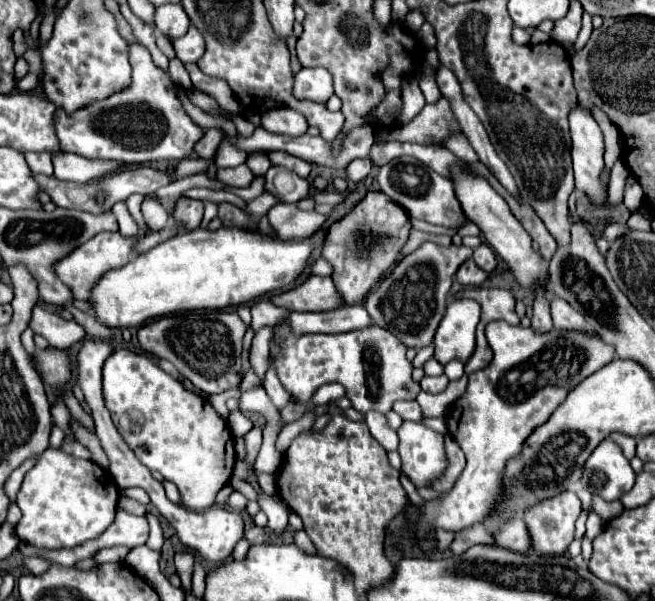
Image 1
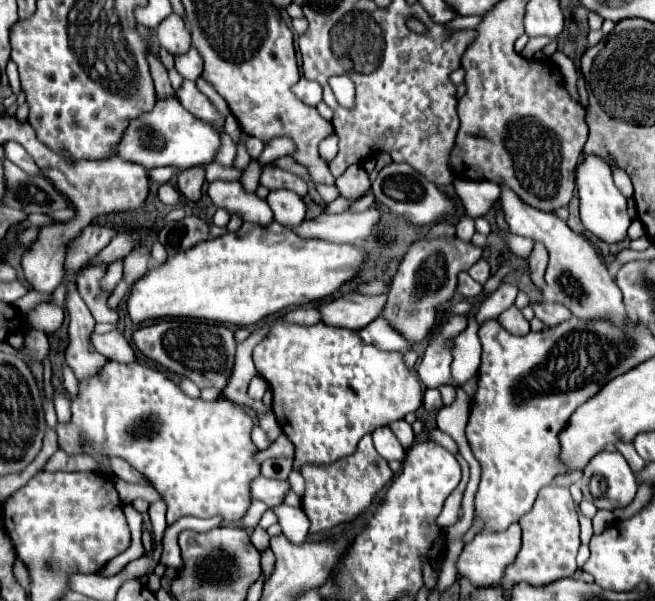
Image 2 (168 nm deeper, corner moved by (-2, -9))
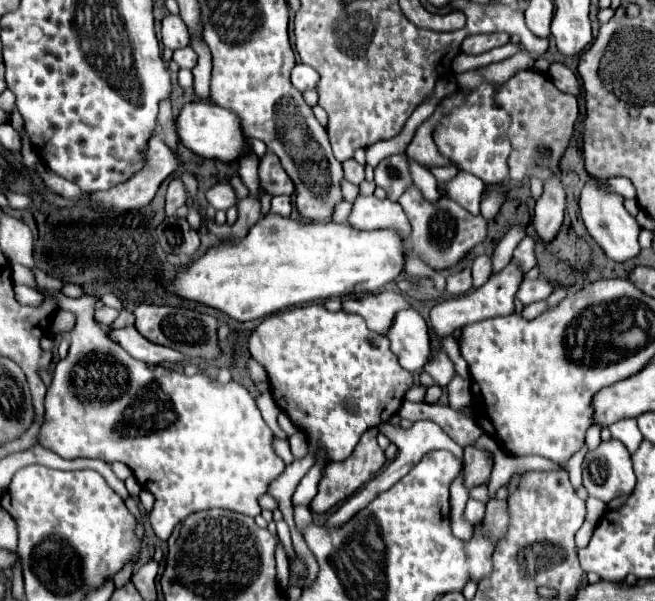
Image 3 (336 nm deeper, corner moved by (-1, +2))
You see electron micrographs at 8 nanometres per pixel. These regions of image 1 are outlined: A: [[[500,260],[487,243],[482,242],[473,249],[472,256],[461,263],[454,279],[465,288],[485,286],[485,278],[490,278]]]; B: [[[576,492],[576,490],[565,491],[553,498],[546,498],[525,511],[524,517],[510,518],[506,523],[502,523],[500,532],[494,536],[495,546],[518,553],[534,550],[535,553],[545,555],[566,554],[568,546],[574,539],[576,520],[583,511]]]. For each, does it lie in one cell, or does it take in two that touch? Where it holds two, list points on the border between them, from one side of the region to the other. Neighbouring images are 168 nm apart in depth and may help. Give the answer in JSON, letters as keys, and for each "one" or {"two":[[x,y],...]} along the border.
{"A":{"two":[[469,257],[480,267],[490,274]]},"B":{"two":[[524,517],[528,533],[533,549]]}}

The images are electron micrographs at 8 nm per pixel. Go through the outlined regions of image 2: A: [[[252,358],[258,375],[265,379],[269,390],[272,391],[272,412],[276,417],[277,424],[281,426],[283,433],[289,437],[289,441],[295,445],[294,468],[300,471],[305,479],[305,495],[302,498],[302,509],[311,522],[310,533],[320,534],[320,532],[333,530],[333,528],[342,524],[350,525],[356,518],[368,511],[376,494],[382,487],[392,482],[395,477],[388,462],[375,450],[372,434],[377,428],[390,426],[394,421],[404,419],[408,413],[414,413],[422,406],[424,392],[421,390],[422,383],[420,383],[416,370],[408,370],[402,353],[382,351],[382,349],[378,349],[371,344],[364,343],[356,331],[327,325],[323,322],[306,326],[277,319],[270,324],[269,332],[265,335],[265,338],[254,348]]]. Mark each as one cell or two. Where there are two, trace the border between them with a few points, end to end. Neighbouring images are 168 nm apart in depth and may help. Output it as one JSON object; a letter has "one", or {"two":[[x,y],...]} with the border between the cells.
{"A":{"two":[[371,434],[365,434],[358,441],[353,453],[329,464],[308,463],[301,471]]}}

